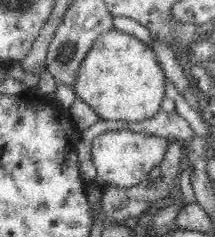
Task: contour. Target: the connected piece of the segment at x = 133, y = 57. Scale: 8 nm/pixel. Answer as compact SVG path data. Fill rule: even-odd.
M113 28L105 32L80 63L73 87L100 119L136 123L161 111L166 96L166 76L155 51L128 33Z

